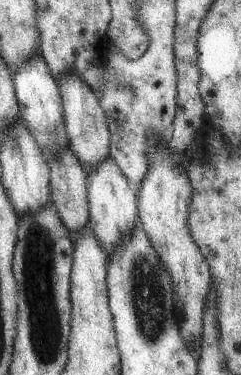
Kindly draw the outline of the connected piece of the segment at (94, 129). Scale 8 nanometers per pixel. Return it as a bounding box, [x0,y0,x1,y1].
[56,72,109,173]

